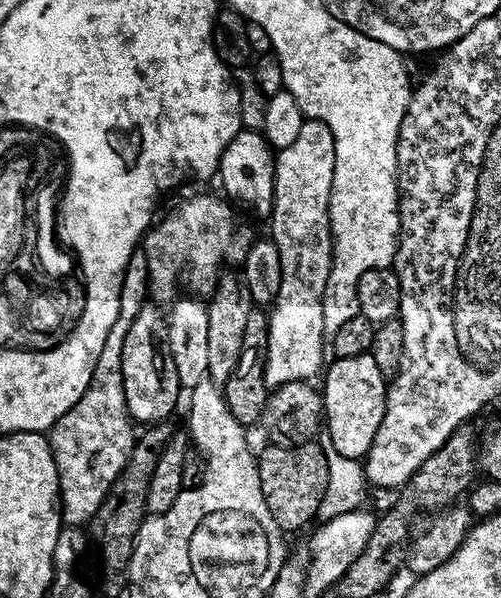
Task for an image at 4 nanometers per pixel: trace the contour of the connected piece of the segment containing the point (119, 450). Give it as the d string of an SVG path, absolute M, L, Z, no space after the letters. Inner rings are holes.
M137 252L124 269L118 320L114 320L114 328L110 328L110 336L106 336L106 344L102 344L102 352L98 352L98 364L94 364L90 384L86 392L82 392L78 404L52 425L50 441L60 473L62 518L69 527L83 527L83 522L91 518L93 521L99 515L100 505L112 491L112 481L118 472L122 472L128 453L132 451L134 423L128 417L126 392L122 388L122 344L126 344L126 332L130 330L134 316L146 304L149 294L148 255Z

